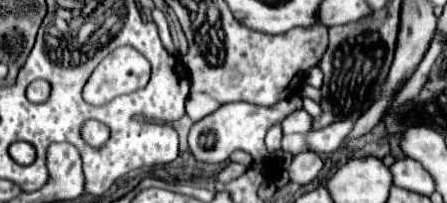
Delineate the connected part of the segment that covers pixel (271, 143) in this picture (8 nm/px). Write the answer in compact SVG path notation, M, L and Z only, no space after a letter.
M279 124L273 126L267 132L267 136L265 136L265 148L267 148L269 154L273 154L273 152L277 152L281 148L281 126Z

